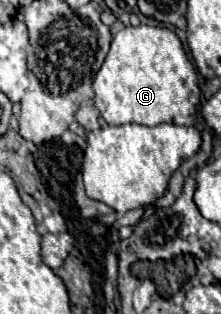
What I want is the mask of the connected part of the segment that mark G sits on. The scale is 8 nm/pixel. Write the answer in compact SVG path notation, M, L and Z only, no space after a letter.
M126 26L114 38L110 54L94 80L94 104L108 124L144 124L162 122L194 126L200 106L198 72L188 60L180 38L158 26Z

